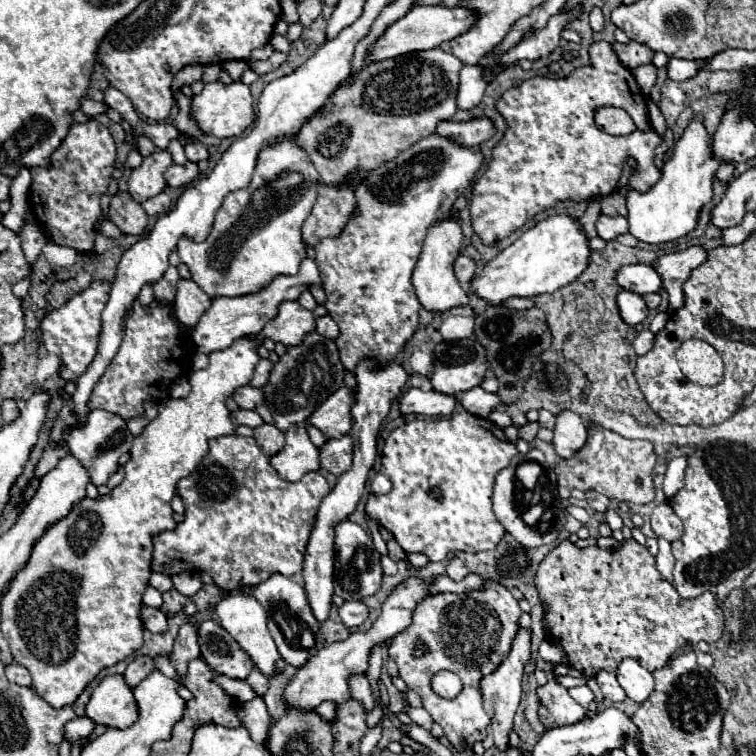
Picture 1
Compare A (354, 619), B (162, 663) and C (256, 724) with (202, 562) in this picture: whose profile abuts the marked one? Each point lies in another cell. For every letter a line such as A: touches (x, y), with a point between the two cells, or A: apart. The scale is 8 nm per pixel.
A: apart
B: apart
C: apart

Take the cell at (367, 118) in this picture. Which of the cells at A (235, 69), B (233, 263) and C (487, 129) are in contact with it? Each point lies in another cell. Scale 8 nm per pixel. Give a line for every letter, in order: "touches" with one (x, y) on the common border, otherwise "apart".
A: apart
B: touches (309, 156)
C: touches (441, 121)

